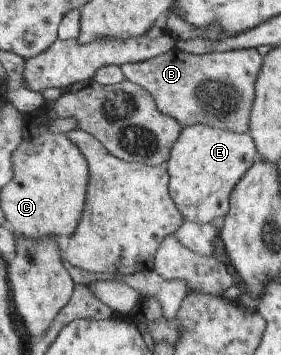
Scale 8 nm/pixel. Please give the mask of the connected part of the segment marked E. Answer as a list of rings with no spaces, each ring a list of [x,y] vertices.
[[[201,123],[182,127],[169,151],[165,170],[169,174],[169,195],[183,221],[205,224],[224,217],[230,192],[256,160],[255,145],[247,133],[234,133]]]

